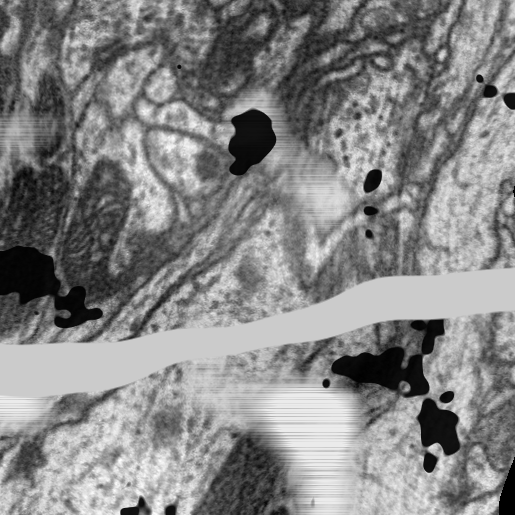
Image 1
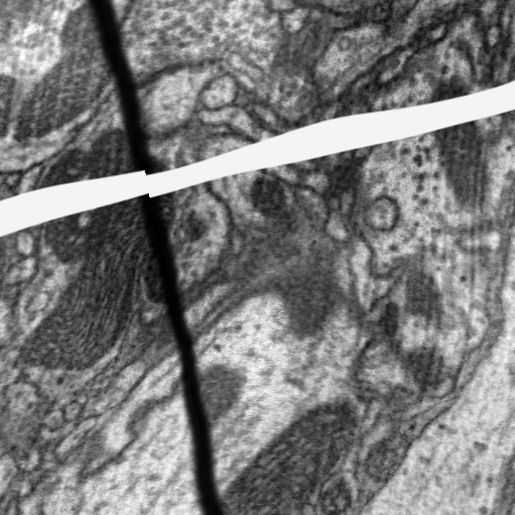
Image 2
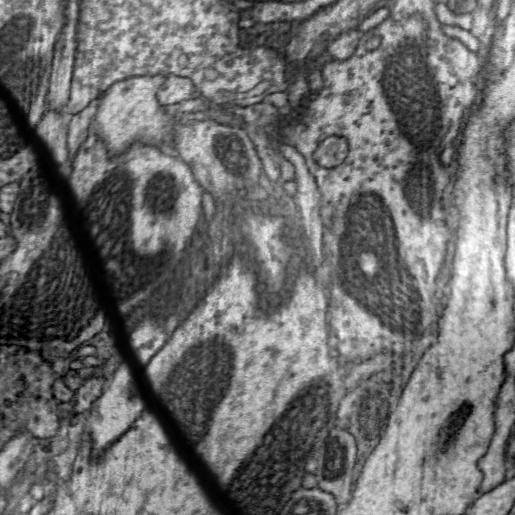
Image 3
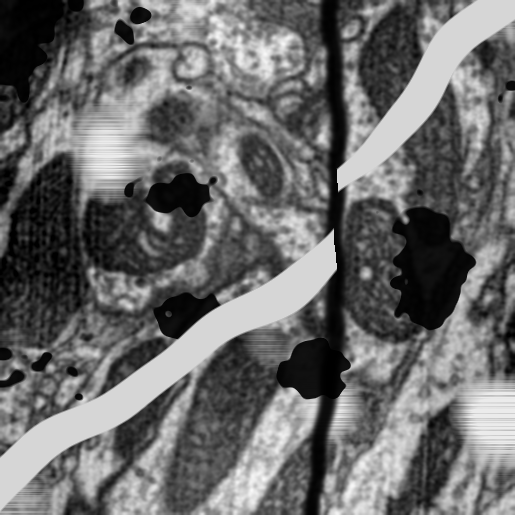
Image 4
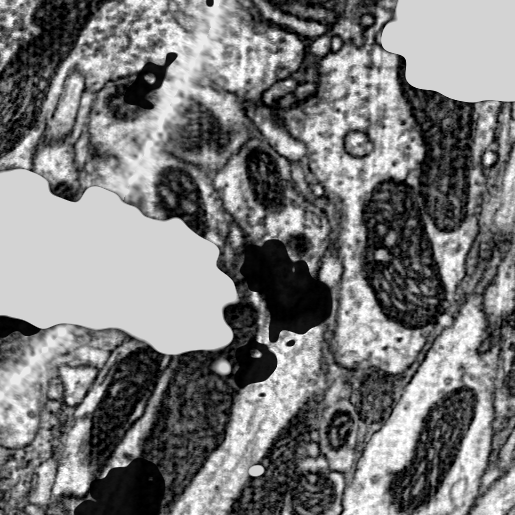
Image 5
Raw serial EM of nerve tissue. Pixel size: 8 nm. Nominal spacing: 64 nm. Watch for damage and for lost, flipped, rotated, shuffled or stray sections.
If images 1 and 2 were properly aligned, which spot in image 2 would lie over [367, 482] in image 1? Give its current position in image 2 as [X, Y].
[426, 481]

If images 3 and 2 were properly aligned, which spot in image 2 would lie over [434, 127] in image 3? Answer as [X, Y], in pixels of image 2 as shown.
[486, 203]

